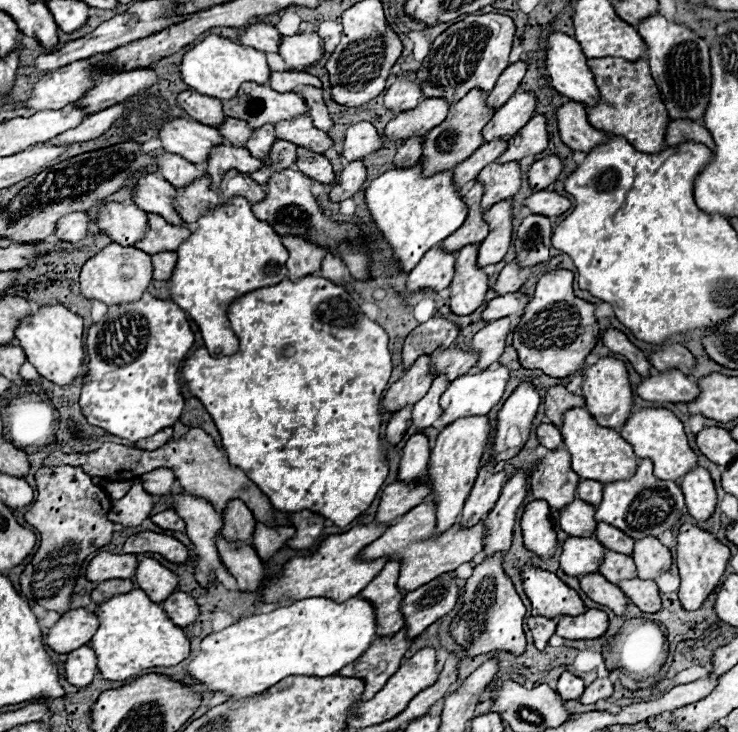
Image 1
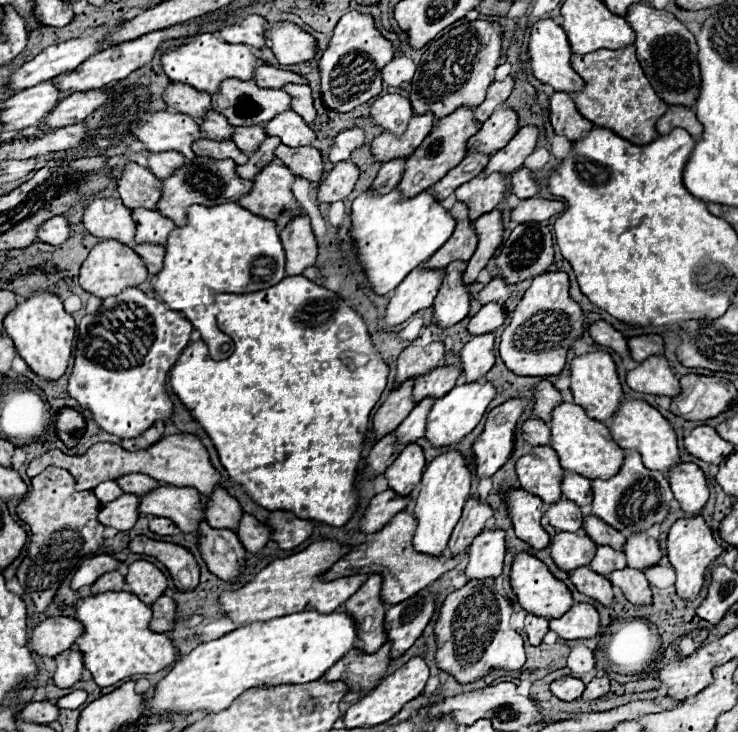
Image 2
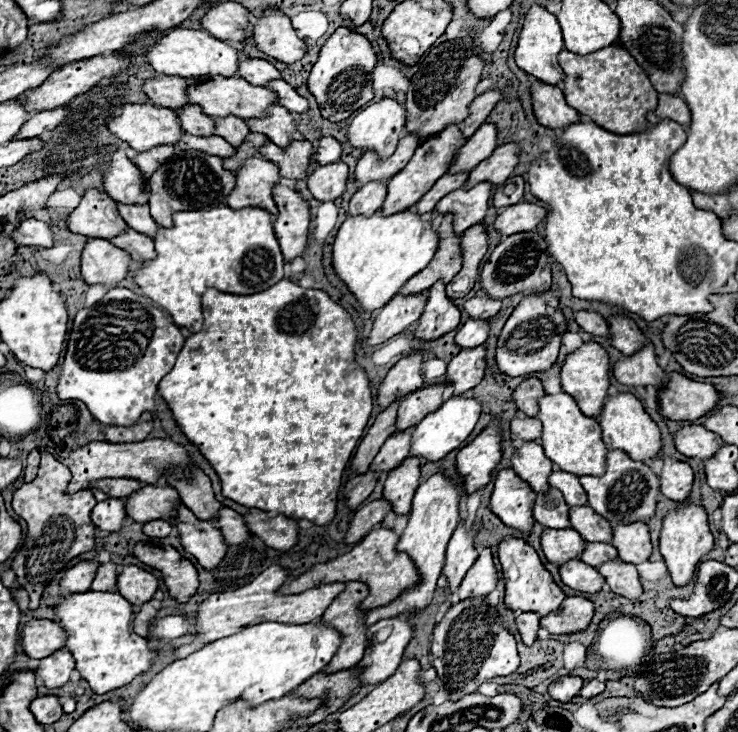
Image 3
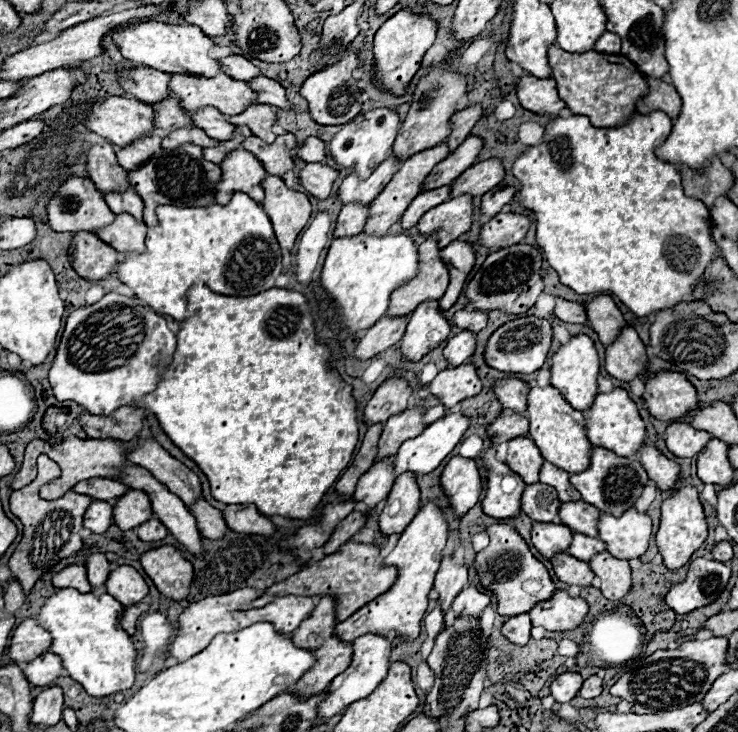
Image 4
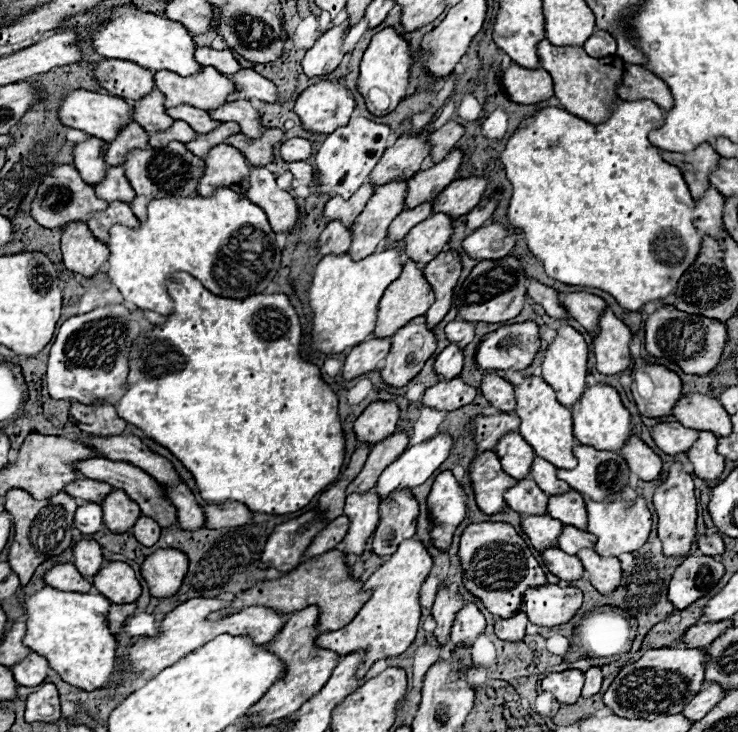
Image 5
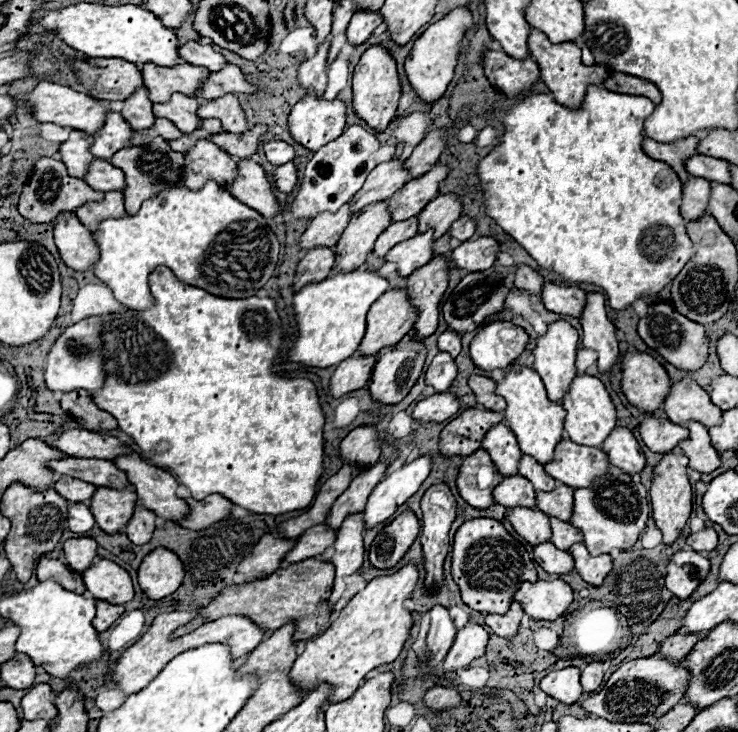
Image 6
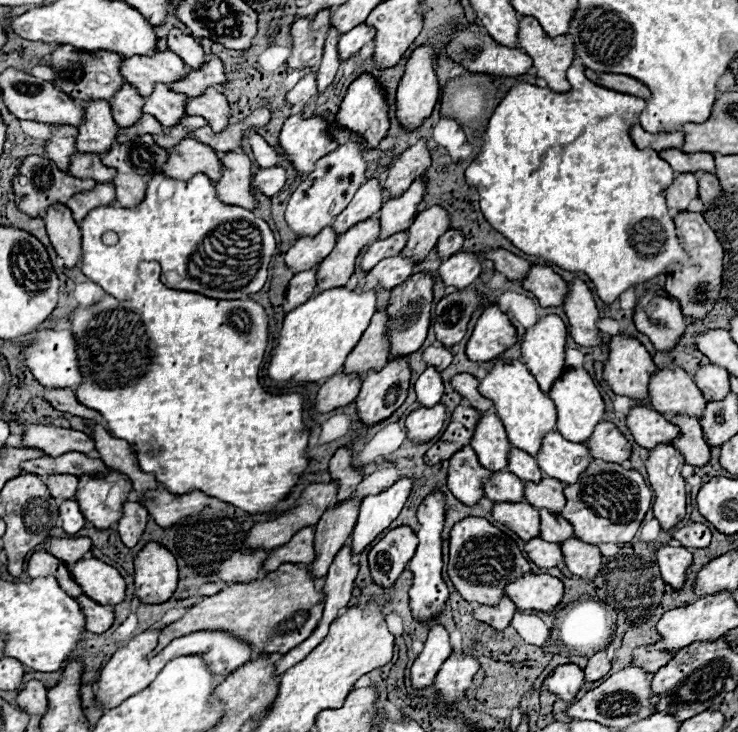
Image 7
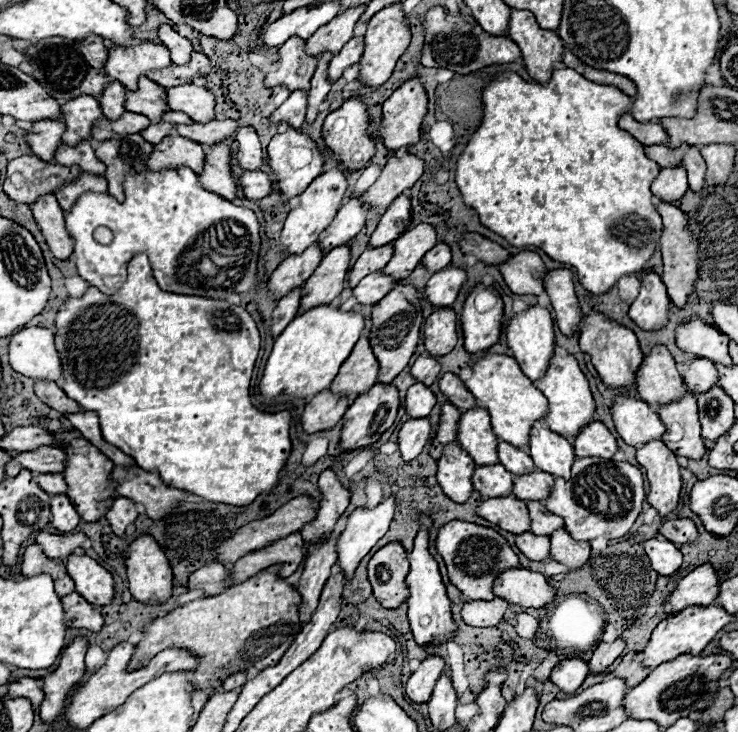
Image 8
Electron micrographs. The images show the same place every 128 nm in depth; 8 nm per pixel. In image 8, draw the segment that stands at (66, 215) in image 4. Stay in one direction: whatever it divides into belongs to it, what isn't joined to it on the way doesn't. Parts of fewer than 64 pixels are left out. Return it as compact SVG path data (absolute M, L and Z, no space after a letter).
M20 156L8 164L4 192L22 204L34 204L44 194L54 194L66 182L82 176L80 168L64 168L36 156Z

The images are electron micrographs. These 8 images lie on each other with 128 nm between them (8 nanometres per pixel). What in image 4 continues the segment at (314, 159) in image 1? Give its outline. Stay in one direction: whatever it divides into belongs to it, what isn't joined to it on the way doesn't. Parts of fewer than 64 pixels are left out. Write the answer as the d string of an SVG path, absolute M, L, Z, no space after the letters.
M294 134L278 136L272 144L264 144L264 140L256 140L256 136L250 136L244 140L242 146L264 164L268 174L282 176L296 168L294 152L298 148L298 140Z

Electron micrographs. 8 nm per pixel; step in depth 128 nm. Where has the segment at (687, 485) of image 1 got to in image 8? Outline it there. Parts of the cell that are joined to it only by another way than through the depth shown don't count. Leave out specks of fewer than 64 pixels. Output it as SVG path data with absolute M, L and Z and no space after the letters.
M590 422L586 428L582 428L580 436L572 438L572 444L578 458L586 456L612 458L618 450L614 434L602 422Z

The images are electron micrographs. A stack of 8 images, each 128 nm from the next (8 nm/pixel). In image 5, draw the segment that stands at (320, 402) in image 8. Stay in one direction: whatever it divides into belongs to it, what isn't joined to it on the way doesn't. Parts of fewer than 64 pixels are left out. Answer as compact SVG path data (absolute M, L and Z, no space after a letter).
M368 338L362 344L354 346L350 350L350 354L346 356L344 368L342 368L342 376L346 380L352 380L356 376L368 374L376 368L380 368L382 360L388 356L390 352L390 338Z

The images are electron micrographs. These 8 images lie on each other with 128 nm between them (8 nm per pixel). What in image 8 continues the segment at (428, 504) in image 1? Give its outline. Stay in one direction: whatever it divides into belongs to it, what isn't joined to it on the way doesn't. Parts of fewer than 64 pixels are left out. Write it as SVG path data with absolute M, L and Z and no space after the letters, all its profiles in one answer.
M272 566L218 596L192 600L170 614L152 620L146 626L144 640L138 642L128 670L142 668L152 660L152 656L168 646L180 646L200 656L202 662L198 670L190 674L190 680L194 682L196 690L206 690L212 684L220 688L220 678L238 670L264 670L276 664L276 660L280 660L288 646L292 646L304 626L298 614L298 606L302 602L300 592L278 576L280 568L282 566Z

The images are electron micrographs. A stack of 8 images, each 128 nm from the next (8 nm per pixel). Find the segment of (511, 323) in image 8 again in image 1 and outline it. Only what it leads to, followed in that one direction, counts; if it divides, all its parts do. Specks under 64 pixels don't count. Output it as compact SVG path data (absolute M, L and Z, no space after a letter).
M600 358L594 366L588 366L584 370L582 396L586 398L588 412L596 418L596 422L600 426L610 426L614 430L624 426L624 422L634 406L634 394L632 394L632 384L628 378L626 364L622 360L614 360L614 358Z

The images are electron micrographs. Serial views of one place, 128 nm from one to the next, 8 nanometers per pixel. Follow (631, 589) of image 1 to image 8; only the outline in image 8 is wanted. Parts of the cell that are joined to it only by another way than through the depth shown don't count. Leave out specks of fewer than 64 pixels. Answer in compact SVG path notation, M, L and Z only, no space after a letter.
M558 530L550 536L552 540L552 560L566 564L568 568L582 568L590 560L590 544L578 542L568 536L566 530Z

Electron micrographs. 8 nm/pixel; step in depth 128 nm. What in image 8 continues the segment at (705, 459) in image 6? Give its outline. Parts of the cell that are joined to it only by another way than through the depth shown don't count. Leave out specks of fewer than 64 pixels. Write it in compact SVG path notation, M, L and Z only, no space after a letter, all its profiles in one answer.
M688 392L684 400L680 398L678 402L660 406L658 414L666 426L666 434L662 436L662 442L676 456L702 460L706 448L700 436L700 422L698 422L698 408L696 408L694 394Z

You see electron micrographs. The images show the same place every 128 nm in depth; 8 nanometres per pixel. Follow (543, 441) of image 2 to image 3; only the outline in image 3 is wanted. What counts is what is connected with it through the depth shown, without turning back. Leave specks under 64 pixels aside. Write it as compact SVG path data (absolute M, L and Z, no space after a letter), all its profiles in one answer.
M514 418L510 422L510 436L512 440L534 442L542 436L542 424L538 418Z

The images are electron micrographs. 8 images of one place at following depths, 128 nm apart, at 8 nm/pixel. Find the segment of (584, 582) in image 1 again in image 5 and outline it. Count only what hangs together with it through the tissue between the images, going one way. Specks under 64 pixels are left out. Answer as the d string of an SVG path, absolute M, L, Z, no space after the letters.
M548 548L542 552L542 558L548 566L548 570L558 576L560 580L572 582L584 578L584 566L576 556L568 556L566 552L560 552L560 548Z

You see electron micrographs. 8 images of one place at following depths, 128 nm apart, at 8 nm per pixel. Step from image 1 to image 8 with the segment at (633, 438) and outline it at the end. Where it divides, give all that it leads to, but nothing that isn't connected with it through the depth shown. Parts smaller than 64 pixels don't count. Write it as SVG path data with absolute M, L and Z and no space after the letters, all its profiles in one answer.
M554 354L546 374L540 380L536 380L536 388L548 398L550 410L548 410L544 422L548 424L550 430L554 430L566 438L572 438L580 432L580 428L584 428L592 422L596 402L594 402L594 396L590 392L590 384L586 380L586 376L582 374L578 362L572 356L562 358L562 356Z

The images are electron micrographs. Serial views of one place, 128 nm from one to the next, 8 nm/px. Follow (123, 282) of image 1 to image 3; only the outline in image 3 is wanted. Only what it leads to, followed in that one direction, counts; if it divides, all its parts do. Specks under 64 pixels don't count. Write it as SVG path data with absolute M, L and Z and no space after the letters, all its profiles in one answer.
M90 238L82 252L82 278L86 284L104 284L108 288L118 286L128 276L130 254L116 248L108 240Z

